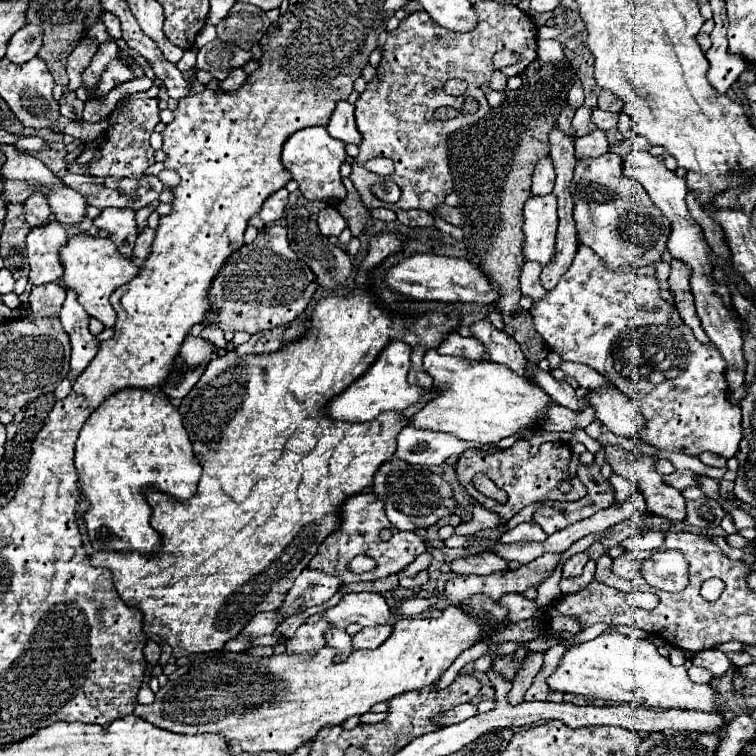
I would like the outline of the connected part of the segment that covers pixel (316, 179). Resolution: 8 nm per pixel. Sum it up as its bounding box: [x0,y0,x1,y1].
[283,126,347,200]

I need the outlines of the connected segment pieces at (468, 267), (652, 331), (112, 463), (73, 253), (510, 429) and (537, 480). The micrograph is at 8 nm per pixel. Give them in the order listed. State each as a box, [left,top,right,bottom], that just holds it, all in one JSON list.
[[385,254,499,304],[531,244,743,458],[75,388,201,554],[59,234,139,328],[411,350,553,444],[455,440,587,524]]

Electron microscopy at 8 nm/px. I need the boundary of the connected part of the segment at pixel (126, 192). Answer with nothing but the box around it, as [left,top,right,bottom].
[61,174,163,210]

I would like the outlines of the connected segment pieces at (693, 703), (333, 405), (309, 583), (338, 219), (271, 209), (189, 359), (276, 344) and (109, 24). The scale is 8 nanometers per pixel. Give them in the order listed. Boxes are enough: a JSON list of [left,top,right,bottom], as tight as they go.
[[547,632,725,712],[327,342,423,422],[281,568,341,616],[317,206,347,238],[249,188,287,230],[181,336,215,366],[235,326,283,356],[101,12,121,40]]

